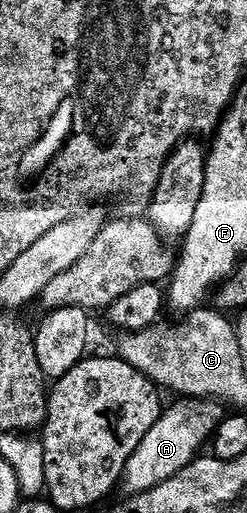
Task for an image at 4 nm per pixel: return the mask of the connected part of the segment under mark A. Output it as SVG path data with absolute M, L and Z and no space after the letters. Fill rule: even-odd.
M183 397L175 402L179 403L173 404L168 411L166 408L160 414L153 429L145 433L141 445L133 449L133 457L129 457L121 480L122 490L127 490L128 496L145 493L161 485L161 481L169 481L169 477L181 473L181 469L189 466L202 452L199 451L202 447L204 450L205 444L214 435L220 419L225 415L225 411L222 411L224 408L210 399Z

